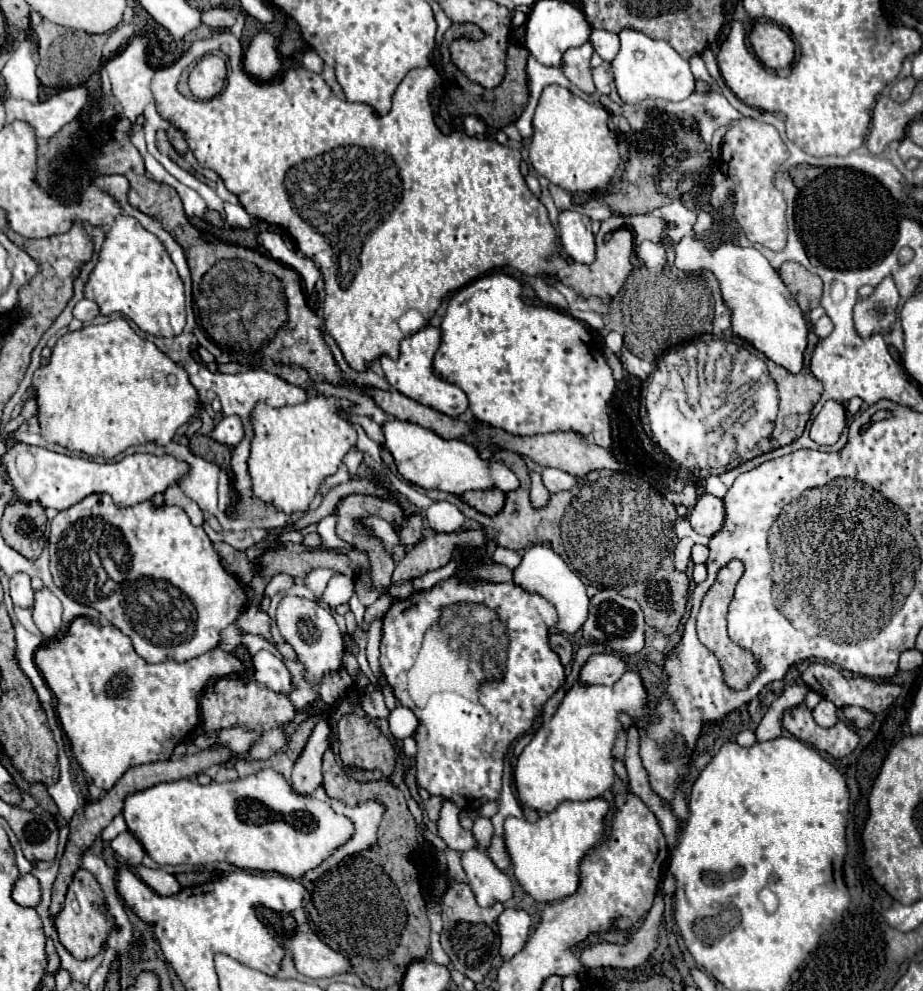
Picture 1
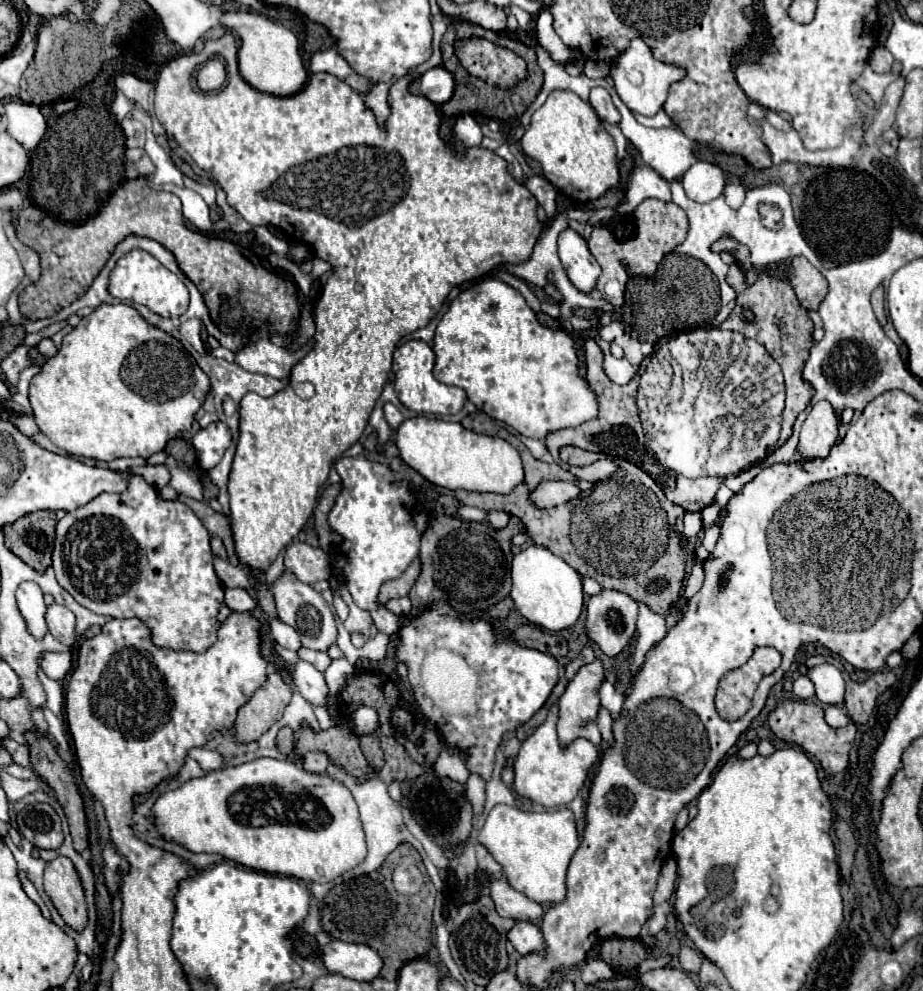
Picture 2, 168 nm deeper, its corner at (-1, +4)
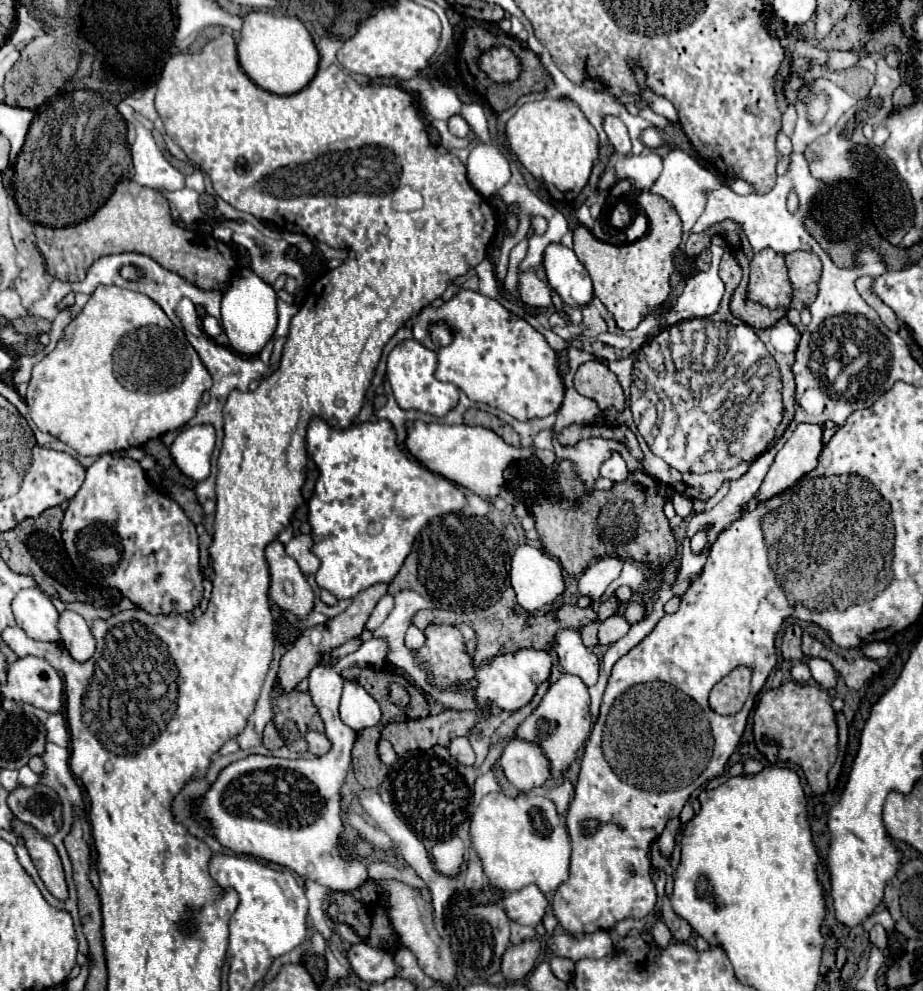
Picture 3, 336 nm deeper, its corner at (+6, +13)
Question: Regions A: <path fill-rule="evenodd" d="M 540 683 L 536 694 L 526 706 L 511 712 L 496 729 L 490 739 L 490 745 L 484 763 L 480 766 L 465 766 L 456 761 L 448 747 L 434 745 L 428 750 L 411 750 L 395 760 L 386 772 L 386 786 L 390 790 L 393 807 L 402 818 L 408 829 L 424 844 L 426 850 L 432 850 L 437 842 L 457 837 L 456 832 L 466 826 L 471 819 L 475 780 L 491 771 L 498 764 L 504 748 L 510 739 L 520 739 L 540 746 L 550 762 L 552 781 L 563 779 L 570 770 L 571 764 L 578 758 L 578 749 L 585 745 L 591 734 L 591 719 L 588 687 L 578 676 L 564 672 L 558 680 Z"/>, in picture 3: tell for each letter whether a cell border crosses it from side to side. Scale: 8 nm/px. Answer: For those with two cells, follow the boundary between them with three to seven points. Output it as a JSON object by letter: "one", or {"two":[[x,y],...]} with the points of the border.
{"A":{"two":[[548,686],[535,707],[515,728],[512,734],[513,738]]}}

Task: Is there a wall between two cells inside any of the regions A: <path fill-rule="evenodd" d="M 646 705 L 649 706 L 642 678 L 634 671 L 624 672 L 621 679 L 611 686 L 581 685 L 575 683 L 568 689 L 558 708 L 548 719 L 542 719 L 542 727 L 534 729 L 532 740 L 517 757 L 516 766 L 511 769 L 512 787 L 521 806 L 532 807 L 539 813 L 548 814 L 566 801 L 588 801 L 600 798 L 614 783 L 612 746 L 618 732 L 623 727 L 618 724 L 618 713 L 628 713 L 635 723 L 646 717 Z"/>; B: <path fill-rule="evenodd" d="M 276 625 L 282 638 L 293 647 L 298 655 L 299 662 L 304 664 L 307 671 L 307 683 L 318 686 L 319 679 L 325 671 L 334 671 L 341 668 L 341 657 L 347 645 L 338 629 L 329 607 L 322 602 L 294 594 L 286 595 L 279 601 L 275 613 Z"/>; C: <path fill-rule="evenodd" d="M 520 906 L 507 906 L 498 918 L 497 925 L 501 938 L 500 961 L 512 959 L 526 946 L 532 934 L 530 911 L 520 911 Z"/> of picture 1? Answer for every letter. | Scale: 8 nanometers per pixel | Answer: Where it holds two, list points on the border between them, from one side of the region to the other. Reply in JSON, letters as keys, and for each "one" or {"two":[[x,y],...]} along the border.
{"A":"one","B":"one","C":"one"}

